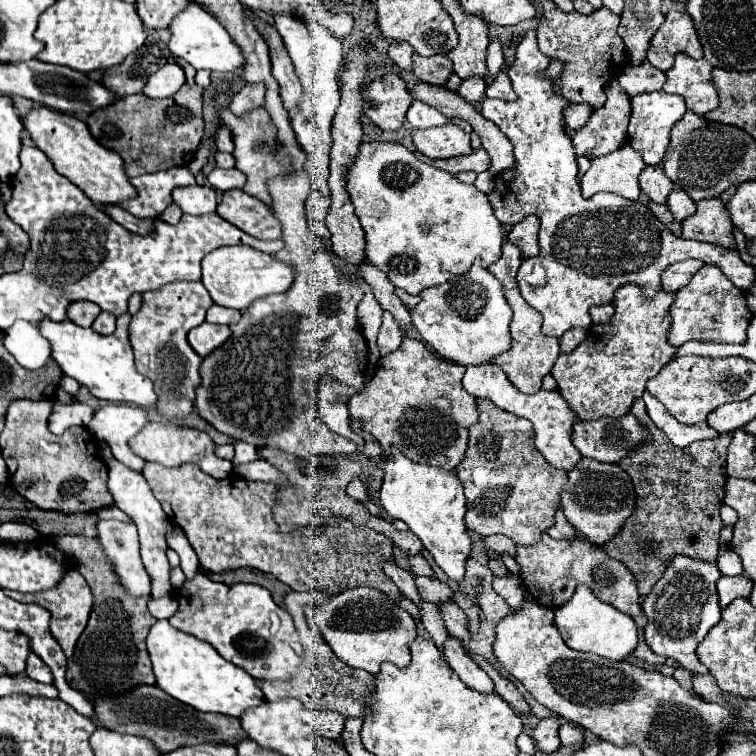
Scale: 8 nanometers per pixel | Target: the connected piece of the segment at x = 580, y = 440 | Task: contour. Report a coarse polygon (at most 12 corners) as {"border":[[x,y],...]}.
{"border":[[632,412],[574,424],[582,456],[616,464],[650,432]]}

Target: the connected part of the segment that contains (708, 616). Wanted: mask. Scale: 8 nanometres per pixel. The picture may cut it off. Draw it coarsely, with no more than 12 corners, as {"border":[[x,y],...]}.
{"border":[[678,554],[642,602],[650,650],[708,674],[714,562]]}

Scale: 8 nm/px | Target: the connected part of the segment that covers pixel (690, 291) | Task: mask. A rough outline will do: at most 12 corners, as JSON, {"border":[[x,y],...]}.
{"border":[[716,266],[670,306],[670,346],[738,344],[754,312]]}

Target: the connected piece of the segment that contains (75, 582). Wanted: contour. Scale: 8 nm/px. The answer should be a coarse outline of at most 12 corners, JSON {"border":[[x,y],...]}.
{"border":[[74,568],[38,594],[4,590],[52,614],[50,632],[68,658],[86,628],[90,588]]}

